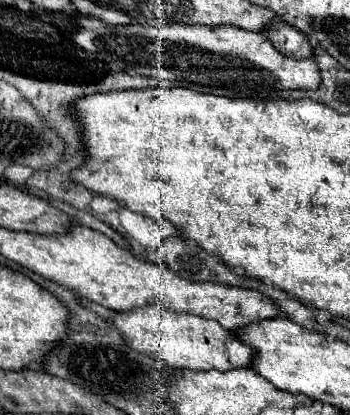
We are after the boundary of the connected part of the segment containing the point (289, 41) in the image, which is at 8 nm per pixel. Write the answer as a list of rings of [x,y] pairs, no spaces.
[[[274,20],[270,26],[264,28],[266,36],[270,38],[270,42],[274,44],[274,48],[278,52],[282,52],[284,56],[290,56],[294,60],[302,60],[302,58],[310,58],[312,56],[312,48],[308,44],[308,38],[298,32],[296,28]]]

